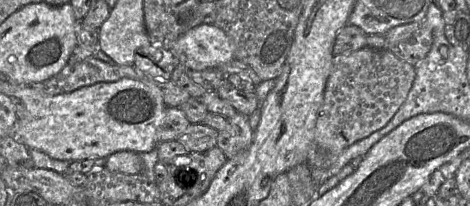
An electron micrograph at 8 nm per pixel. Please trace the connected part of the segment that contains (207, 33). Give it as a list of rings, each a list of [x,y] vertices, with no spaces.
[[[204,24],[182,34],[170,51],[178,63],[191,70],[219,67],[234,59],[233,40],[215,24]]]

